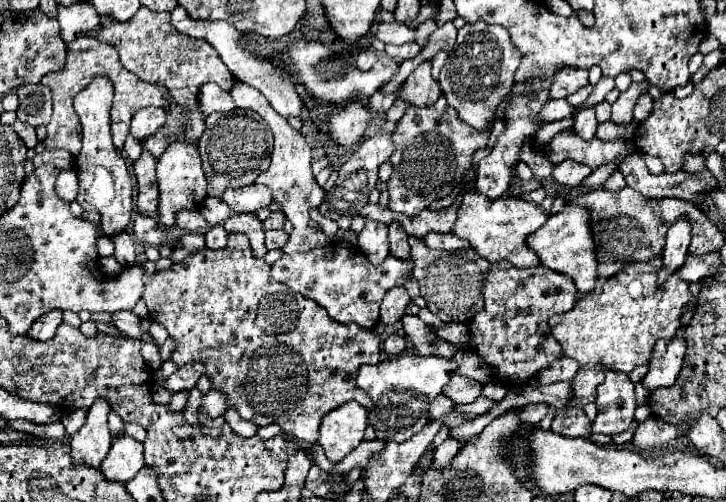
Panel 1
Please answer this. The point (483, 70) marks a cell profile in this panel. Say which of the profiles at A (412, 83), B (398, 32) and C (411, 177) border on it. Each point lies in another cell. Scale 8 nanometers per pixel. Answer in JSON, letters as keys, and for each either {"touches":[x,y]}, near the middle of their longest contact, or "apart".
{"A":{"touches":[439,87]},"B":"apart","C":{"touches":[462,118]}}

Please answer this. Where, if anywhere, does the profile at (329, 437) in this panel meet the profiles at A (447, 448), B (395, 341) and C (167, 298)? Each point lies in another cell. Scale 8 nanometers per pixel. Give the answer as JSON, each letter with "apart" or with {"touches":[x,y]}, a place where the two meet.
{"A":"apart","B":"apart","C":{"touches":[337,407]}}

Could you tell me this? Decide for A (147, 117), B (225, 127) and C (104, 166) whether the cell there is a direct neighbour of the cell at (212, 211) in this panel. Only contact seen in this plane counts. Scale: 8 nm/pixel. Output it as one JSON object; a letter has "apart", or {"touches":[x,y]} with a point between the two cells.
{"A":"apart","B":{"touches":[213,196]},"C":"apart"}

